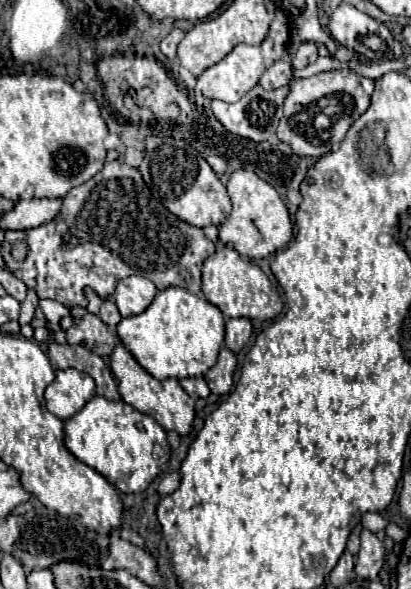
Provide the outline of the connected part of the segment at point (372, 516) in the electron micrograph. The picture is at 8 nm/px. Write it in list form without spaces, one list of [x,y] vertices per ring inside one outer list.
[[[363,513],[363,517],[361,517],[361,525],[363,525],[365,529],[369,529],[369,531],[377,533],[377,531],[385,529],[387,521],[385,521],[379,513]]]

